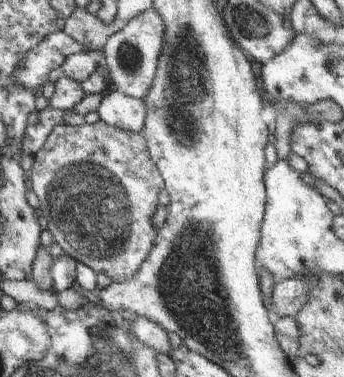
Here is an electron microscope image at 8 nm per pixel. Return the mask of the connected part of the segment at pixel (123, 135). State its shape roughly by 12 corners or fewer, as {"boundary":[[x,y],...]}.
{"boundary":[[55,125],[42,227],[113,283],[153,248],[164,180],[142,133]]}

